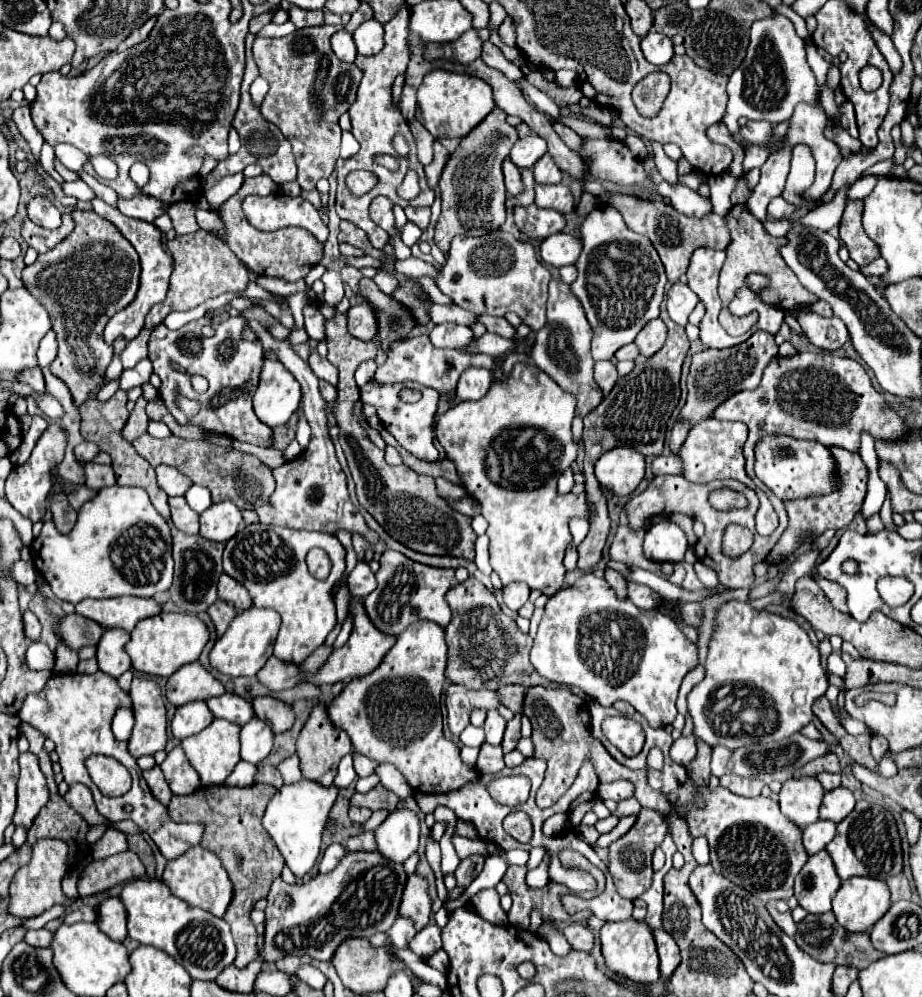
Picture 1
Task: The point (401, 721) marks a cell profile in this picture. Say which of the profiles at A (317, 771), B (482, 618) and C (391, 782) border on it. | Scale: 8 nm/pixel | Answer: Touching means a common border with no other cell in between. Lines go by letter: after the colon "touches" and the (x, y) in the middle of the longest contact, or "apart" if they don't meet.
A: touches (337, 728)
B: touches (446, 656)
C: touches (401, 773)

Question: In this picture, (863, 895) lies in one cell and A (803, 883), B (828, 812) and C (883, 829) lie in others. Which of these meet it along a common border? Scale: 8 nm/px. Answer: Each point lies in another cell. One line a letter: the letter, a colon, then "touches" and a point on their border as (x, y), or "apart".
A: touches (834, 895)
B: apart
C: touches (865, 876)

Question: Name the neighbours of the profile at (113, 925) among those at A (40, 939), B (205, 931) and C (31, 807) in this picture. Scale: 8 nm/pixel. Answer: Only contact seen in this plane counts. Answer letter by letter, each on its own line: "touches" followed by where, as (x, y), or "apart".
A: apart
B: touches (126, 914)
C: apart

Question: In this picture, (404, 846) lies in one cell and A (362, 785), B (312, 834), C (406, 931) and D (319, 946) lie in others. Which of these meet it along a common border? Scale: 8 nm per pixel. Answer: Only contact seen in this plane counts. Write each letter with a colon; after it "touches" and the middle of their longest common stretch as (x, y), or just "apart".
A: apart
B: apart
C: apart
D: touches (388, 857)

